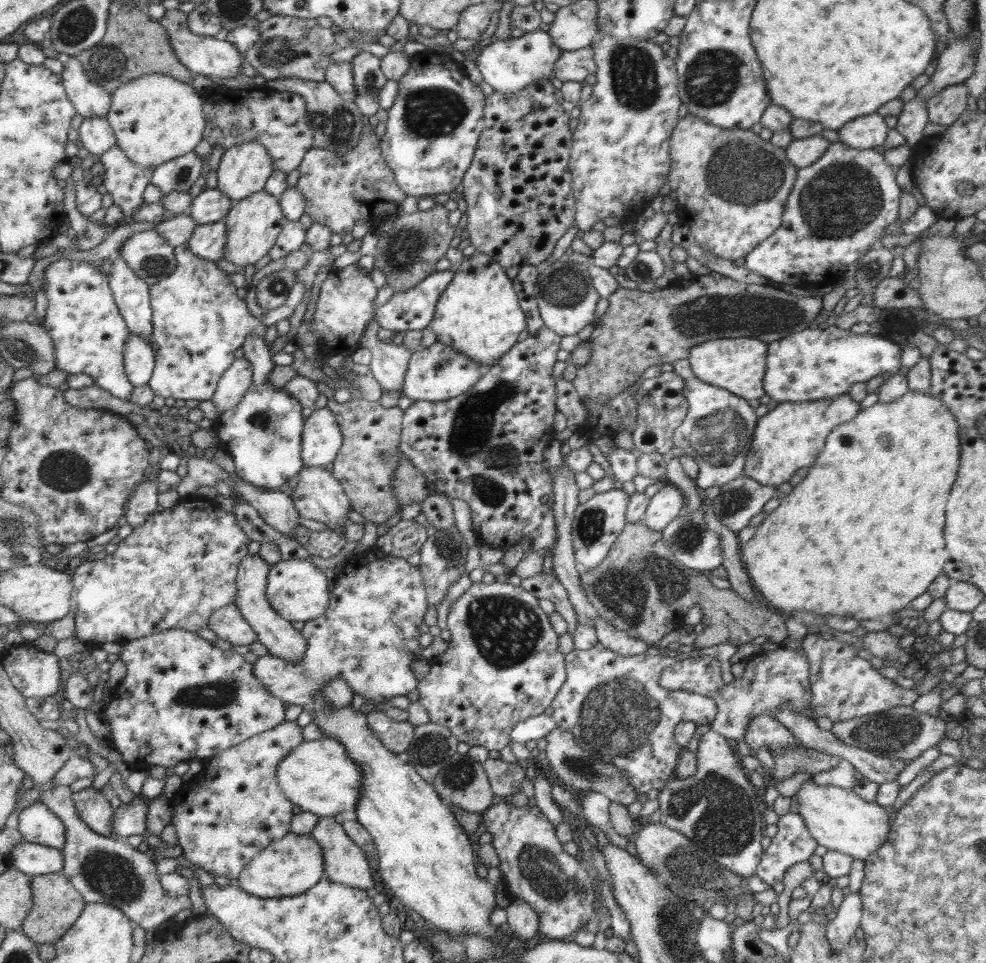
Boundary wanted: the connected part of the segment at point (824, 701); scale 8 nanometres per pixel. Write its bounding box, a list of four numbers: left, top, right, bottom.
[799,633,920,723]

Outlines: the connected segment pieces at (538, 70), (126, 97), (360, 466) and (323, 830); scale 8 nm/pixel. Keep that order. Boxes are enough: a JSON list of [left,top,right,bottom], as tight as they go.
[[474,29,561,94],[105,75,207,168],[327,396,404,526],[310,816,375,891]]

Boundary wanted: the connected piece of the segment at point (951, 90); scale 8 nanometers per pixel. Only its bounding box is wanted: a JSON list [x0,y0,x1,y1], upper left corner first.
[926,82,968,127]

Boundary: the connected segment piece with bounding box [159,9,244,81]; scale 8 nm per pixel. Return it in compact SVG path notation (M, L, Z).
M166 9L159 23L166 29L169 43L172 45L178 60L193 74L205 75L218 81L222 78L234 78L242 74L240 66L242 66L244 58L242 52L235 47L235 44L227 40L219 40L193 33L187 25L187 14L180 11L180 9Z

